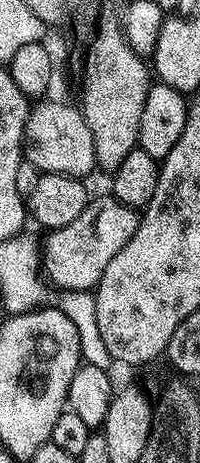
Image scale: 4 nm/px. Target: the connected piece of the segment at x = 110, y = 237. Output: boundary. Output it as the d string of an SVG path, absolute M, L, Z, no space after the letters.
M112 195L105 196L95 196L89 201L84 211L68 223L68 227L52 229L45 234L46 242L42 241L40 245L41 272L51 286L55 285L56 290L93 290L104 267L136 231L139 210L130 209Z

